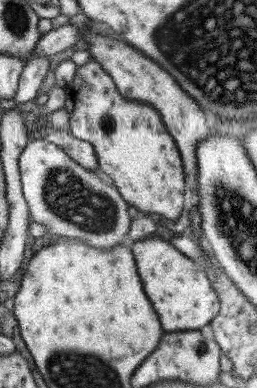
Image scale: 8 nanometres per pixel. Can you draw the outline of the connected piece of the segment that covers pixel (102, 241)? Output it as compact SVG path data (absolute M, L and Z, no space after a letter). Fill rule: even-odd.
M46 138L30 140L19 164L31 219L46 225L50 234L60 238L83 239L88 245L102 249L112 249L129 241L133 222L128 213L130 204L116 185L101 172L79 165L63 146Z

